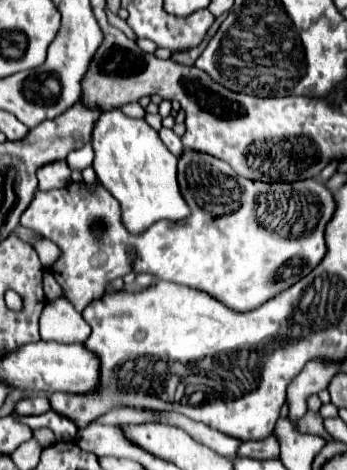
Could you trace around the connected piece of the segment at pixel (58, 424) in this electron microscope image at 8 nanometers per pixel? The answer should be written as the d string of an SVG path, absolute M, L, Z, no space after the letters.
M47 411L43 415L35 415L35 417L17 417L19 423L31 427L31 429L41 429L41 427L49 427L55 433L57 441L73 441L77 435L77 427L73 421L69 421L63 415L57 415L55 411Z

